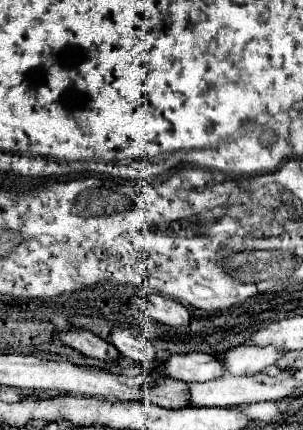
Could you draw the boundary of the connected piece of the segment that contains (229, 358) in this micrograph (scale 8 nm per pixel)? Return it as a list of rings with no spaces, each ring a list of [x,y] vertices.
[[[239,345],[219,355],[229,375],[261,373],[267,367],[273,367],[279,361],[279,357],[281,357],[281,351],[277,347],[255,347],[255,345]]]

